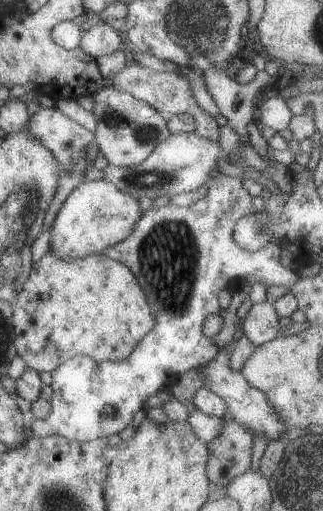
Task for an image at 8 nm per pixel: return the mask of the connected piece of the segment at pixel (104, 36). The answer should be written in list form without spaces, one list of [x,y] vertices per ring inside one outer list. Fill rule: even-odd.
[[[99,21],[80,35],[78,47],[81,47],[91,58],[107,56],[124,47],[122,32],[115,31],[105,22]]]

